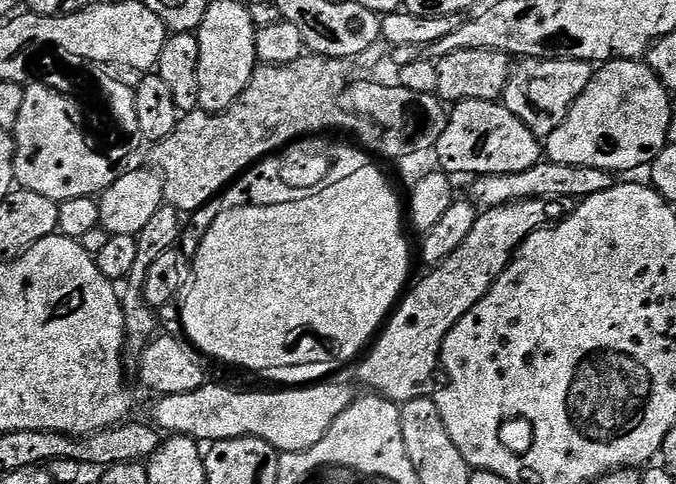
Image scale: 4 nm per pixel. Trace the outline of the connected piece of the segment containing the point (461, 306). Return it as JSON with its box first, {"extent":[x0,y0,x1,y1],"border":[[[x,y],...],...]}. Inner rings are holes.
{"extent":[355,198,573,406],"border":[[[562,198],[516,200],[512,204],[483,209],[462,246],[458,246],[450,258],[428,270],[416,285],[413,283],[412,292],[410,288],[403,293],[370,351],[355,365],[357,378],[368,387],[365,389],[385,400],[395,400],[401,406],[428,396],[428,383],[435,378],[436,372],[438,376],[441,367],[440,351],[446,334],[450,334],[456,323],[487,294],[490,286],[494,286],[524,239],[549,222],[563,220],[573,207],[573,200]]]}

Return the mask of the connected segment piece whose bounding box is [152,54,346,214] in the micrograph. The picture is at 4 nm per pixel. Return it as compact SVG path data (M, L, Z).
M305 54L289 64L260 64L256 73L250 78L246 90L231 104L225 112L186 112L174 126L174 130L161 140L155 141L152 160L155 171L159 172L164 182L164 199L170 207L181 214L198 211L196 204L202 207L202 201L208 200L228 176L240 172L248 161L256 160L260 152L268 152L268 148L276 148L284 140L297 132L306 132L327 125L342 125L346 116L340 108L336 108L336 95L343 93L346 79L341 61L329 60L326 56Z

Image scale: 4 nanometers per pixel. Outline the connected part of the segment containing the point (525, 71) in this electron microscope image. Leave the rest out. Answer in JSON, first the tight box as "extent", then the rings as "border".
{"extent":[502,58,594,138],"border":[[[524,58],[508,73],[502,103],[520,119],[534,135],[547,138],[562,126],[570,106],[586,90],[594,75],[594,68],[586,60],[566,60],[563,58]]]}

